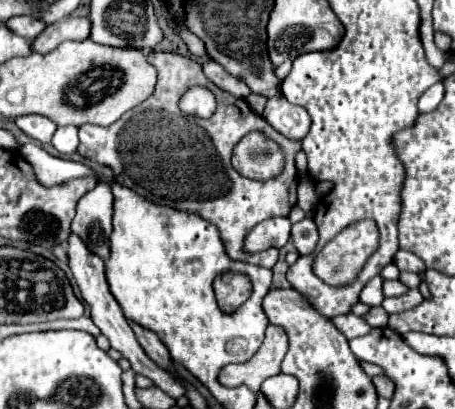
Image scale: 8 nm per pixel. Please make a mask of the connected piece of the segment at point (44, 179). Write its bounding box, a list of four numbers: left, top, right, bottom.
[20,143,94,187]

